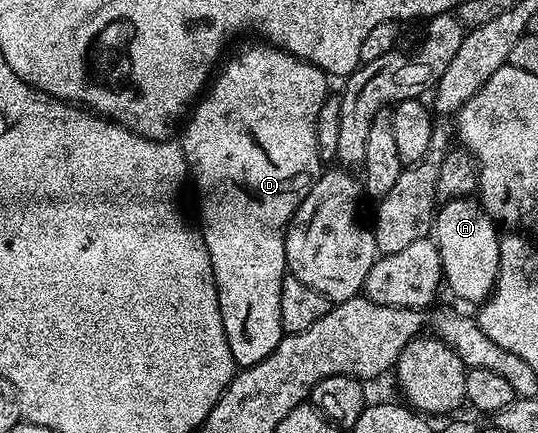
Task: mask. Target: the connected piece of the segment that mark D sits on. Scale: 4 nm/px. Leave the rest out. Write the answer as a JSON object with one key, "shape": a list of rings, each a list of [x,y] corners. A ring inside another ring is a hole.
{"shape":[[[260,45],[224,59],[211,85],[184,119],[185,131],[179,135],[192,181],[197,181],[197,198],[201,201],[199,229],[211,256],[227,344],[241,368],[254,366],[271,356],[282,340],[280,288],[287,275],[285,227],[323,173],[316,150],[316,117],[327,97],[327,75],[307,60],[277,46]]]}

